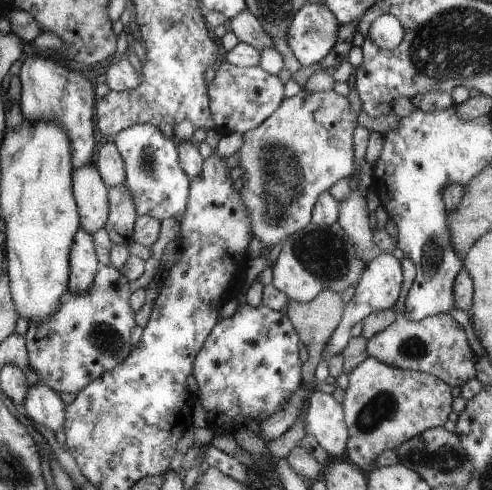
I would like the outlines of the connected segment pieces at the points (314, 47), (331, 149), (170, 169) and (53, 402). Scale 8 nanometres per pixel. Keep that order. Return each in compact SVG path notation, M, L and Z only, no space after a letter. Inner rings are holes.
M306 2L294 15L287 41L301 66L321 60L334 48L338 36L338 19L325 3Z
M302 88L293 96L285 96L264 122L243 134L243 145L238 153L239 166L245 170L241 177L246 178L246 183L241 189L241 195L252 219L254 236L262 241L264 247L273 248L297 230L304 229L312 220L313 209L321 194L337 180L350 179L354 170L352 134L356 126L356 113L350 110L348 97L340 96L334 89L310 92Z
M138 123L122 129L120 133L113 136L118 152L125 162L124 186L132 193L134 206L138 215L148 215L155 219L164 220L174 214L180 214L188 209L188 177L181 166L180 151L176 148L176 142L172 137L166 136L159 127L150 123Z
M41 382L29 386L23 406L30 420L50 428L54 433L63 428L65 404L52 387Z

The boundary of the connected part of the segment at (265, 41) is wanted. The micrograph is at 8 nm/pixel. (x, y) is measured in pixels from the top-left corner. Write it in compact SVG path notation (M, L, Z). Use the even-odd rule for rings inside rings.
M248 10L242 11L228 21L227 28L234 32L239 41L248 43L259 51L272 49L274 46L260 21Z

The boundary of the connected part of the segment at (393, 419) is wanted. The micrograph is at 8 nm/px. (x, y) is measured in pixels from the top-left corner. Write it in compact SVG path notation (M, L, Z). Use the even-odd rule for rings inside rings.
M366 357L366 360L358 364L349 374L348 387L345 389L345 397L341 403L344 407L345 422L349 429L347 457L356 466L369 470L376 458L386 449L396 449L412 437L424 433L425 430L444 427L450 412L452 412L451 388L447 382L434 375L410 369L399 369L380 362L377 358Z

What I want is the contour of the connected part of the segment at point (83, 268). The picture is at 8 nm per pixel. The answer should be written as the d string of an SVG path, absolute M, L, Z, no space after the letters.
M84 229L78 232L70 256L69 290L74 294L85 293L100 270L100 259L97 257L93 235Z

